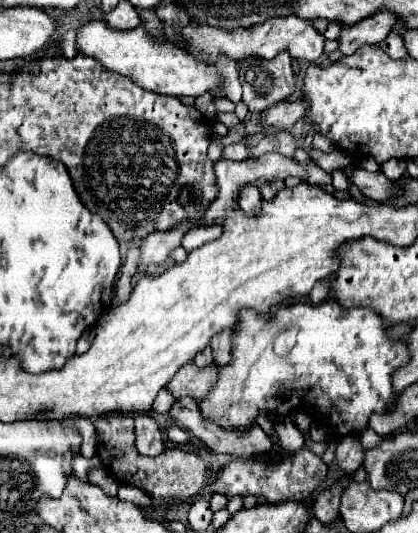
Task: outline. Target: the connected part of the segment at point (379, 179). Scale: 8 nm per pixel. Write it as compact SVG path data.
M355 166L355 170L349 176L349 182L355 184L361 194L365 194L371 200L377 202L385 202L387 196L391 196L391 192L395 192L395 188L391 188L391 180L385 178L383 172L367 172L359 166Z

